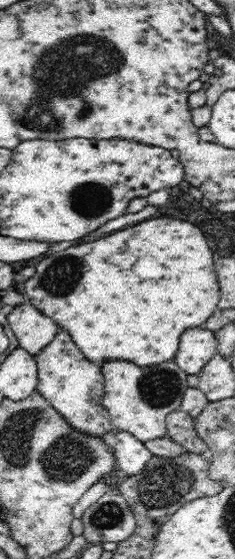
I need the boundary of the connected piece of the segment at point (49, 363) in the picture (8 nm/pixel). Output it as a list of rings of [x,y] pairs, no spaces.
[[[60,329],[56,338],[35,356],[35,362],[38,368],[38,393],[68,421],[68,425],[85,436],[110,440],[116,428],[102,404],[105,393],[102,370],[87,360],[70,334]]]

